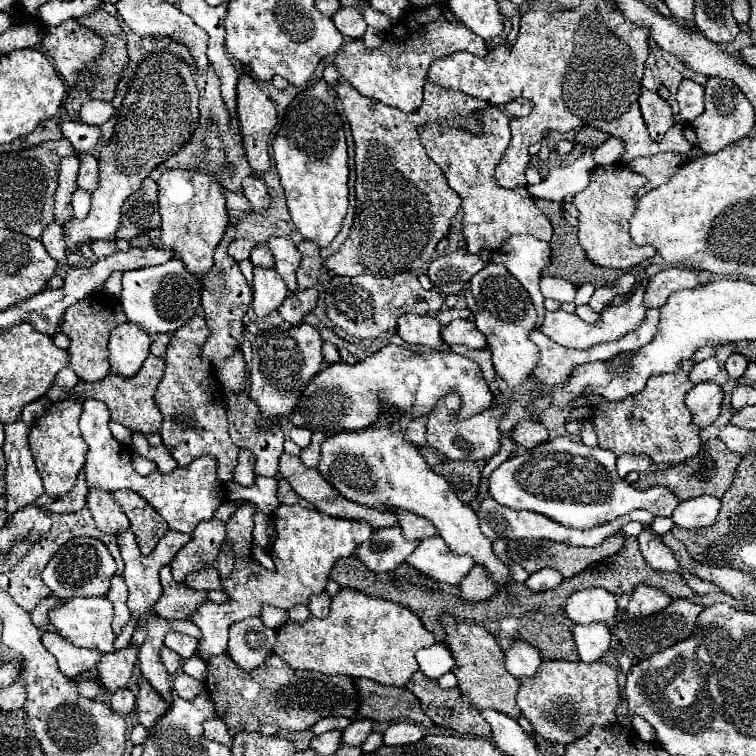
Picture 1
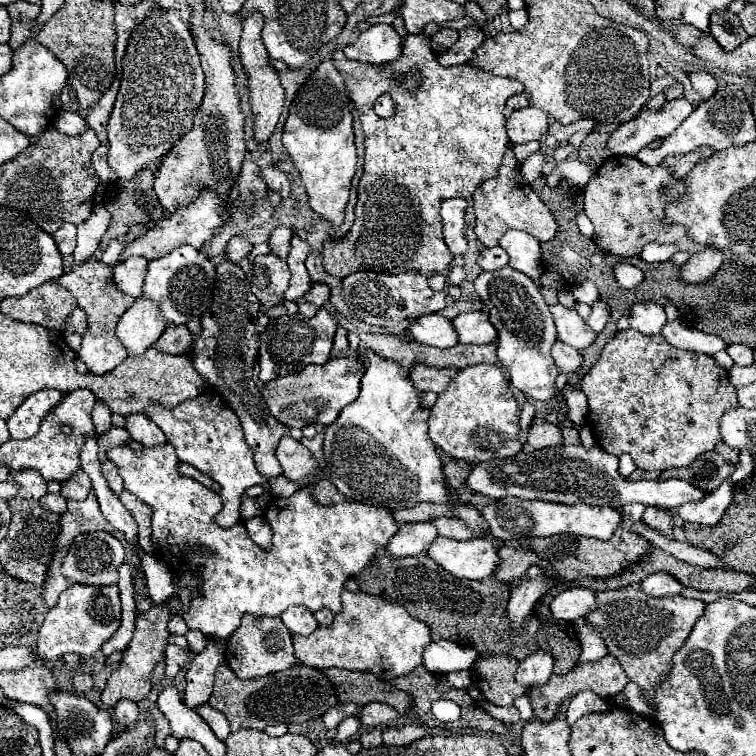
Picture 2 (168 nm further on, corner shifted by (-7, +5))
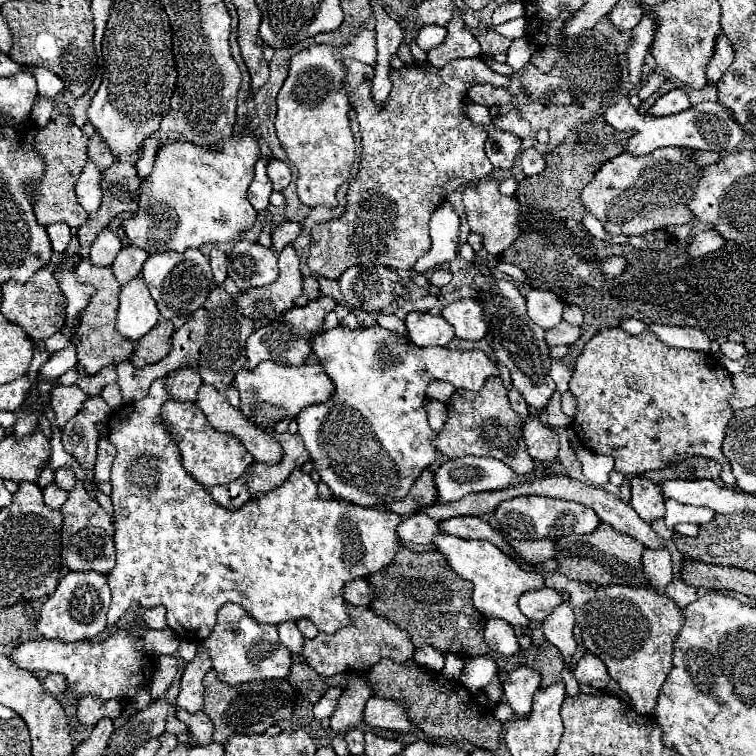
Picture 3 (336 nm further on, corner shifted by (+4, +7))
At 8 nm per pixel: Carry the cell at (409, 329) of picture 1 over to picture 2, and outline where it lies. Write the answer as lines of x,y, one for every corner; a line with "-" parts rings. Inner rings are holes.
424,314
410,326
410,334
416,342
436,348
452,348
458,344
452,322
440,314

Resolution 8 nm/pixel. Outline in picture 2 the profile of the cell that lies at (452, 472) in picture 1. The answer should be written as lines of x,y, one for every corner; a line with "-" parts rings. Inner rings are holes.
450,460
444,464
444,474
448,484
458,492
460,502
470,502
470,498
476,494
474,490
468,490
468,470
472,470
472,464
460,462
460,460

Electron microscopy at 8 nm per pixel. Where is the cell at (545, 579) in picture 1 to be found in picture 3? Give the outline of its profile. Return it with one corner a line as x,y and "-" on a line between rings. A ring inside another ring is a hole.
489,620
485,626
485,644
501,656
513,656
519,652
513,628
505,620

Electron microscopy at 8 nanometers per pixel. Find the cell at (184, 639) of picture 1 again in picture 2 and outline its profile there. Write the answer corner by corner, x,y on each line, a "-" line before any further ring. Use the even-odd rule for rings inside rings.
174,614
174,616
170,618
170,622
168,622
168,630
170,630
172,634
180,634
180,636
184,636
190,628
186,626
186,622
184,622
184,618
182,618
180,614

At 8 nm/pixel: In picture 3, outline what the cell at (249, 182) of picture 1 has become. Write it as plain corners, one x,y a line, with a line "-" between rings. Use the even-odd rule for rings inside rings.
271,160
269,166
267,166
267,174
273,182
273,190
285,190
291,182
291,170
281,160

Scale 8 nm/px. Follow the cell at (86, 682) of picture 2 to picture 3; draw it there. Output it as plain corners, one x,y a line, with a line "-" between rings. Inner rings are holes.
45,674
43,680
41,680
43,688
51,694
63,694
67,690
67,684
65,684
65,678
61,674

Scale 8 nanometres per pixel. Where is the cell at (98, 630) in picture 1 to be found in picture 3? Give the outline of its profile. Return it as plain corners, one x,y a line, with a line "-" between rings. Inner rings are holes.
69,572
65,578
61,578
57,590
43,604
37,628
41,636
49,640
75,642
75,640
95,638
107,626
109,602
111,602
111,594
109,594
107,576
99,572

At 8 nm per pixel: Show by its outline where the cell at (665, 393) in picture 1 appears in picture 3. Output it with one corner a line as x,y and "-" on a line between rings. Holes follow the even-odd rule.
605,328
585,344
581,356
575,360
569,390
579,402
571,424
577,438
587,450
613,456
615,470
621,474
643,474
669,468
691,456
711,458
723,466
729,464
721,452
721,444
727,422
733,416
729,404
733,384
731,374
711,354
671,348
649,330
633,336
621,328

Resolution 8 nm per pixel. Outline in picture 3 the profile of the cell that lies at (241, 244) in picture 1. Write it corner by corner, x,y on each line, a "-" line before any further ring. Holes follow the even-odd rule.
211,250
209,260
211,260
211,268
213,268
213,280
217,286
221,286
227,278
227,256
219,250

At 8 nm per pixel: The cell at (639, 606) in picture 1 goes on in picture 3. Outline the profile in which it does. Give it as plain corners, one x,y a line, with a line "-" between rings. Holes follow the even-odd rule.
645,548
643,568
645,568
645,574
647,574
651,586
655,586
655,588
665,588
673,578
671,554
667,548
657,548
657,550

